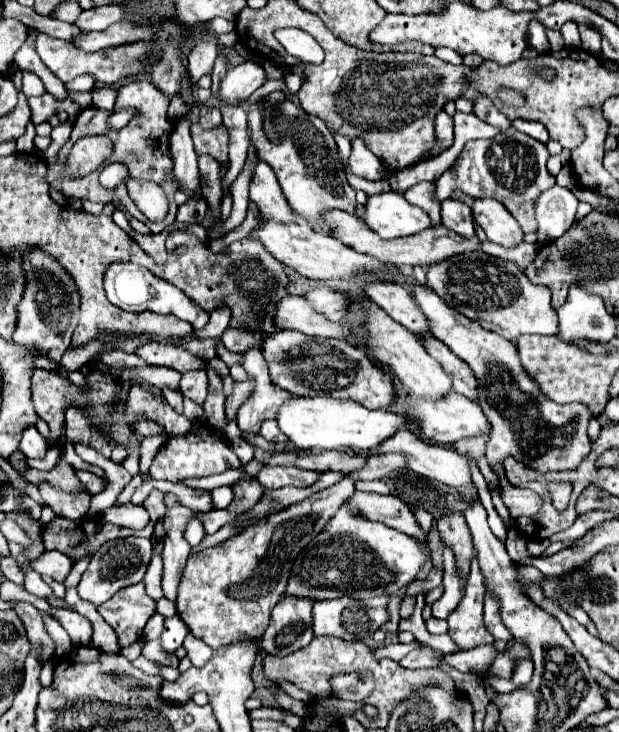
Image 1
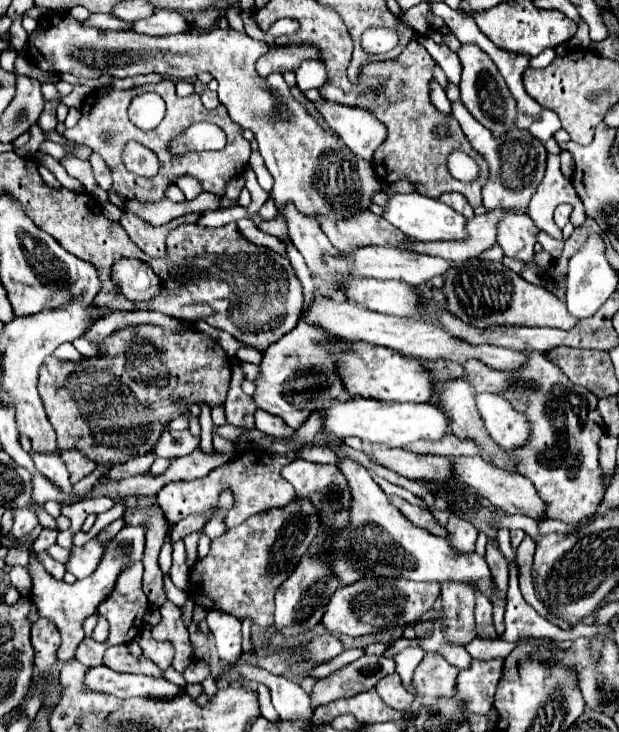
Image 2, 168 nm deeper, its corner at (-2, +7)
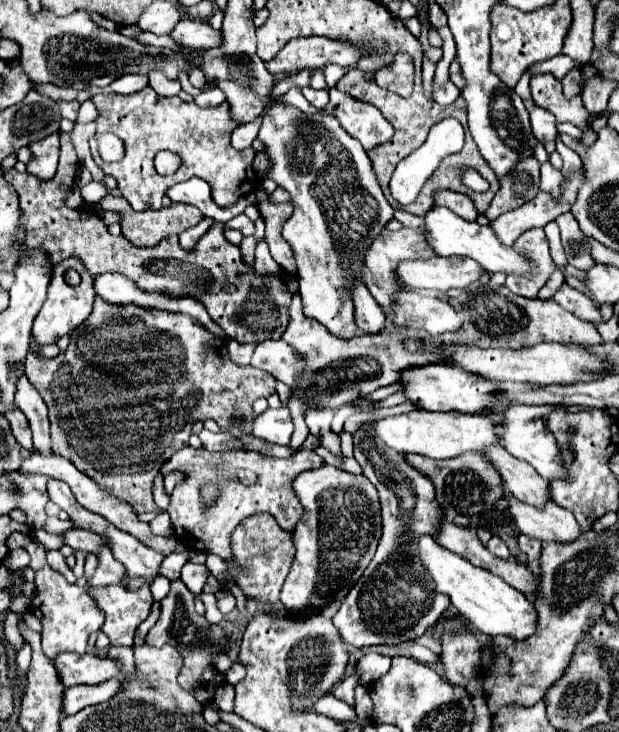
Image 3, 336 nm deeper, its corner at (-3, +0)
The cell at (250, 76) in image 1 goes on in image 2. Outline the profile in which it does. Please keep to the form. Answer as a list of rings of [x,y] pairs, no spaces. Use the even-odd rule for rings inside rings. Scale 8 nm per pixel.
[[[271,47],[257,59],[255,69],[259,75],[295,71],[303,59],[319,59],[319,51],[315,47]]]

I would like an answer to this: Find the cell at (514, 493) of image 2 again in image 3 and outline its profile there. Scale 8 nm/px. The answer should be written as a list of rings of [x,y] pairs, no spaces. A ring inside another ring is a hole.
[[[508,496],[506,500],[510,502],[508,512],[512,514],[518,530],[530,538],[542,542],[574,542],[582,534],[574,514],[554,502],[548,502],[544,510],[536,510],[536,506],[516,502],[516,498]]]

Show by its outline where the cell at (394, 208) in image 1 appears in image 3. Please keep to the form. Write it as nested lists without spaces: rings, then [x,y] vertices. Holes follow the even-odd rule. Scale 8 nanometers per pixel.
[[[434,206],[432,210],[428,210],[428,214],[424,216],[424,226],[428,230],[430,246],[440,256],[468,256],[468,258],[480,262],[488,272],[518,274],[518,276],[526,276],[526,278],[534,276],[532,262],[524,254],[516,252],[514,248],[502,246],[502,242],[496,238],[494,230],[490,226],[480,226],[478,222],[468,222],[468,220],[456,216],[452,210],[440,208],[440,206]]]

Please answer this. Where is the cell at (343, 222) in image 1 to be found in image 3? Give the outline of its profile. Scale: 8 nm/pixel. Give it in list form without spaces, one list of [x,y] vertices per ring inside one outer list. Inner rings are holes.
[[[584,170],[572,172],[568,178],[562,180],[558,200],[554,200],[552,194],[538,192],[534,200],[526,202],[524,206],[508,214],[502,214],[494,222],[490,222],[490,226],[494,228],[496,236],[502,240],[504,246],[512,246],[522,232],[532,230],[532,228],[542,228],[548,222],[556,220],[560,214],[568,212],[572,202],[576,200],[580,186],[584,184],[584,178],[586,178]]]

